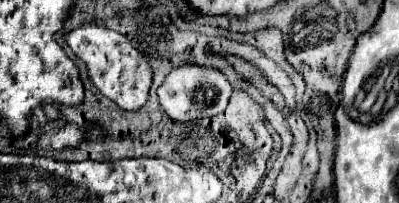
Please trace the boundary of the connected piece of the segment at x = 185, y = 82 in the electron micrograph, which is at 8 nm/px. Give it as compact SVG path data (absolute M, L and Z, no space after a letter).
M186 64L182 68L172 70L164 84L158 90L160 94L160 106L172 118L174 122L186 122L186 120L196 120L196 118L212 118L218 116L226 110L230 96L232 96L232 84L220 70L212 70L206 66L196 66L196 64Z

